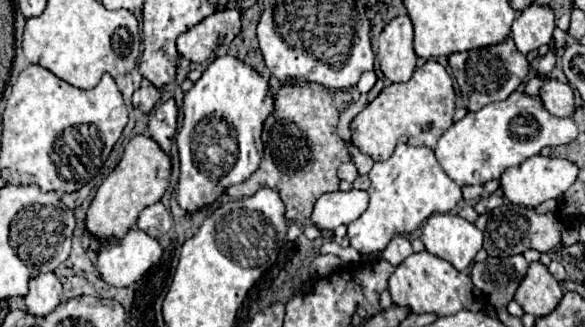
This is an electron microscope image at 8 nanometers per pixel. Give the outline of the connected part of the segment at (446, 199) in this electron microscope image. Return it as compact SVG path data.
M408 143L398 145L390 159L374 163L370 181L370 205L356 221L348 225L350 245L362 255L384 251L392 237L416 231L430 215L448 213L462 199L460 187L444 175L442 167L436 163L434 151Z

